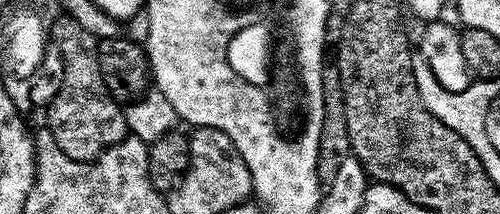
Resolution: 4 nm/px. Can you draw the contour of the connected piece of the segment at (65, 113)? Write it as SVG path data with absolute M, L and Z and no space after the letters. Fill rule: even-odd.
M59 16L50 22L49 37L63 60L63 86L46 106L45 125L50 129L57 147L61 147L69 159L93 161L109 146L128 136L124 106L111 98L105 87L105 79L101 79L101 66L97 63L97 38L71 16Z

